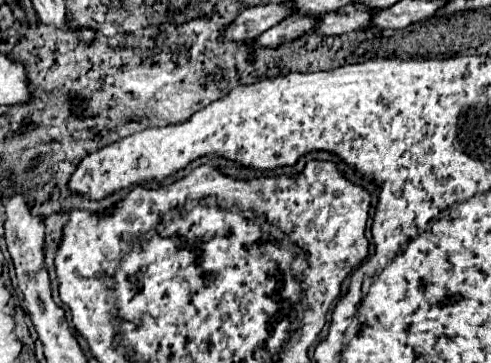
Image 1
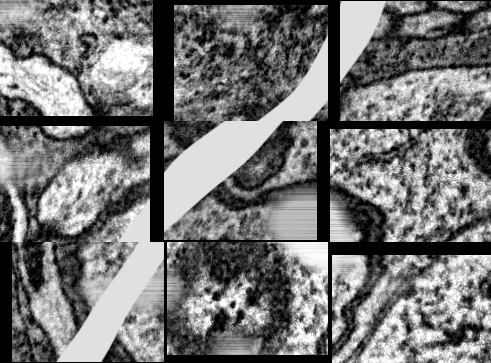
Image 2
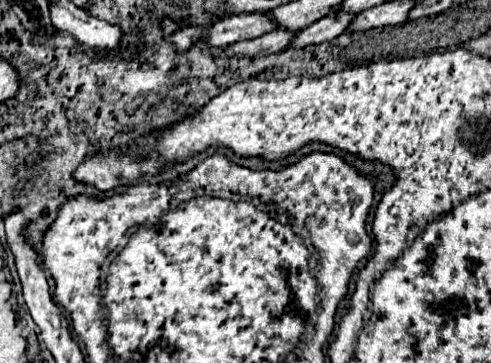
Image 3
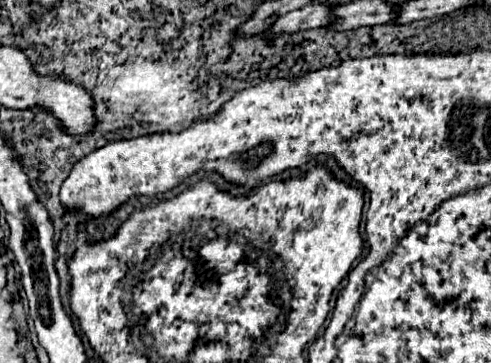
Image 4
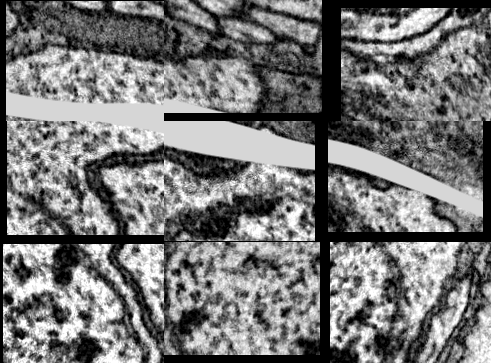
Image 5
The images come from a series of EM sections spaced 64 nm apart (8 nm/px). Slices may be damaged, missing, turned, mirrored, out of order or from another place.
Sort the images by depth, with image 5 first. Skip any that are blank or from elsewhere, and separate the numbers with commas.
5, 3, 1, 4, 2

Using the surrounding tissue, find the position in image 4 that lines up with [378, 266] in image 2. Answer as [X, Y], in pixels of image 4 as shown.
[359, 245]

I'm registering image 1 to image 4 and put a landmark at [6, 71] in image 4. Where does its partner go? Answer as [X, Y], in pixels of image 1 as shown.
[9, 73]

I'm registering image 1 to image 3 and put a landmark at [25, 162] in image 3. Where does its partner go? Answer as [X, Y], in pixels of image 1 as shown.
[27, 163]

